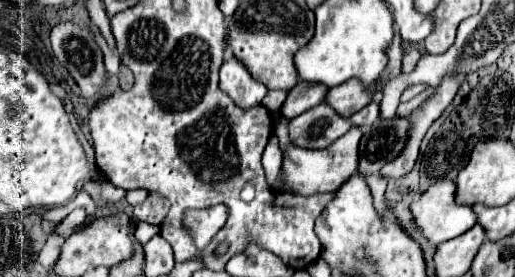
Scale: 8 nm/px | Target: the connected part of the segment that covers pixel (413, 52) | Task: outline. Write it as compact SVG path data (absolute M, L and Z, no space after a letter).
M405 47L405 53L403 53L403 73L413 71L419 59L421 59L421 51L419 51L419 49L415 49L415 47Z

